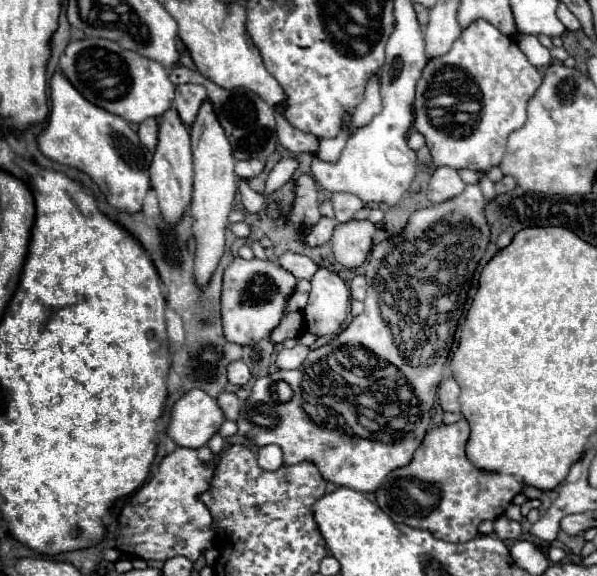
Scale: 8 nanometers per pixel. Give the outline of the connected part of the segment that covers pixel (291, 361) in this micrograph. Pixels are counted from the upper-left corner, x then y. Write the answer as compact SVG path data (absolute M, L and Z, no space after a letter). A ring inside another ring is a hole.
M296 344L292 350L282 350L282 352L278 352L278 356L276 356L276 368L280 368L280 370L290 370L290 368L298 368L304 360L306 360L306 356L308 356L308 348L306 346L300 346L300 344Z

